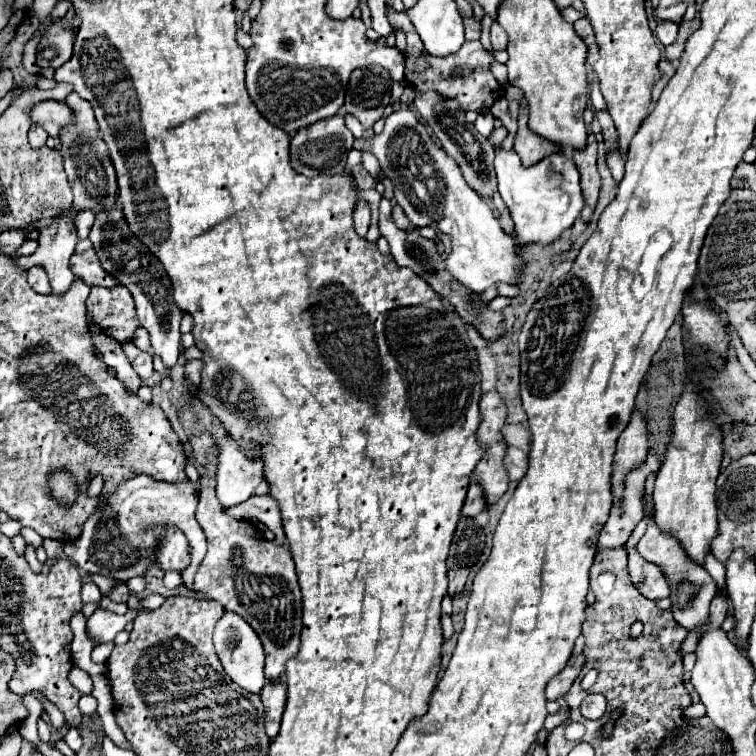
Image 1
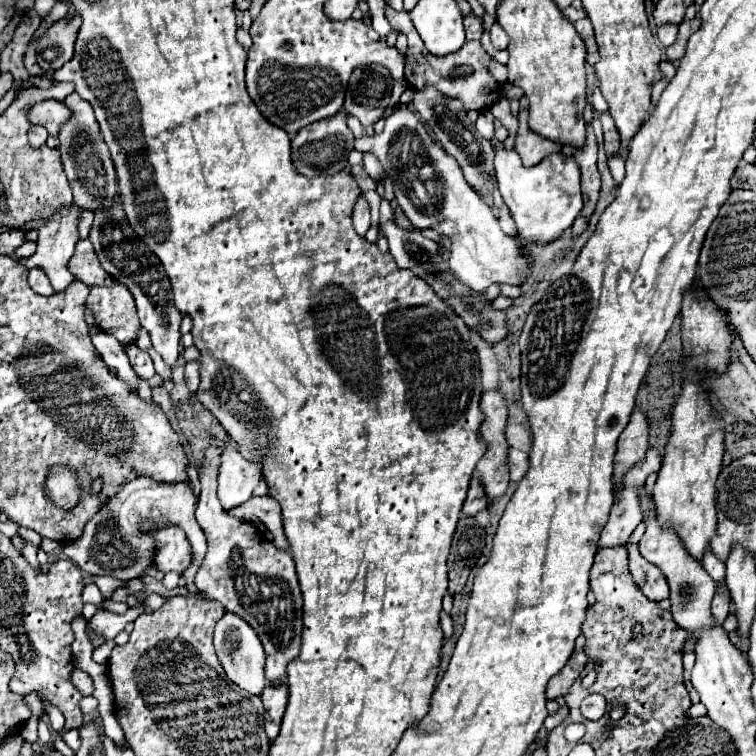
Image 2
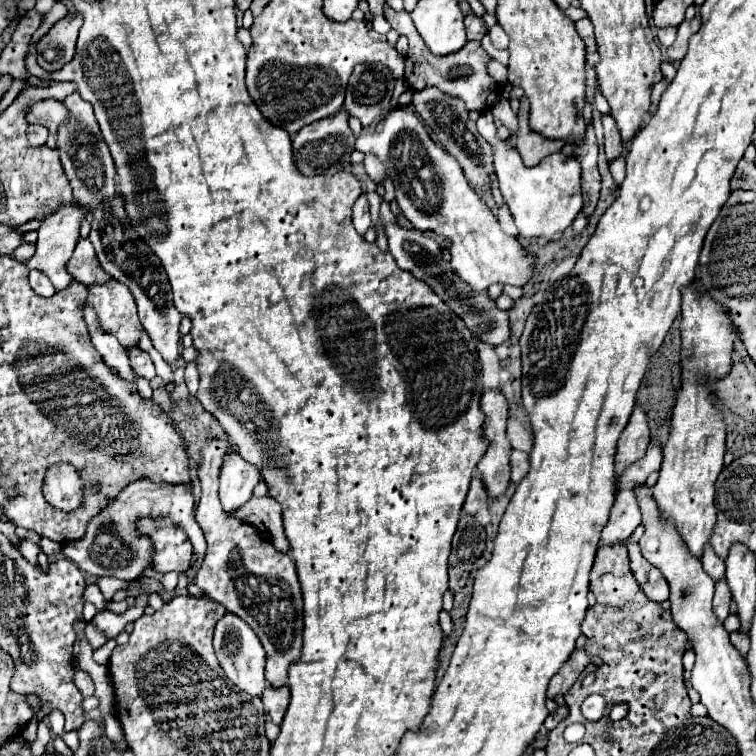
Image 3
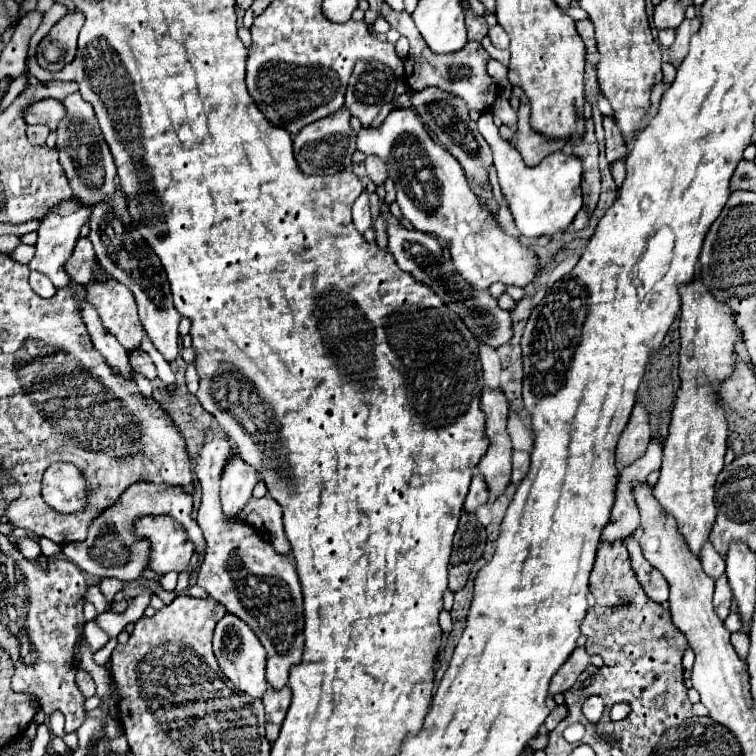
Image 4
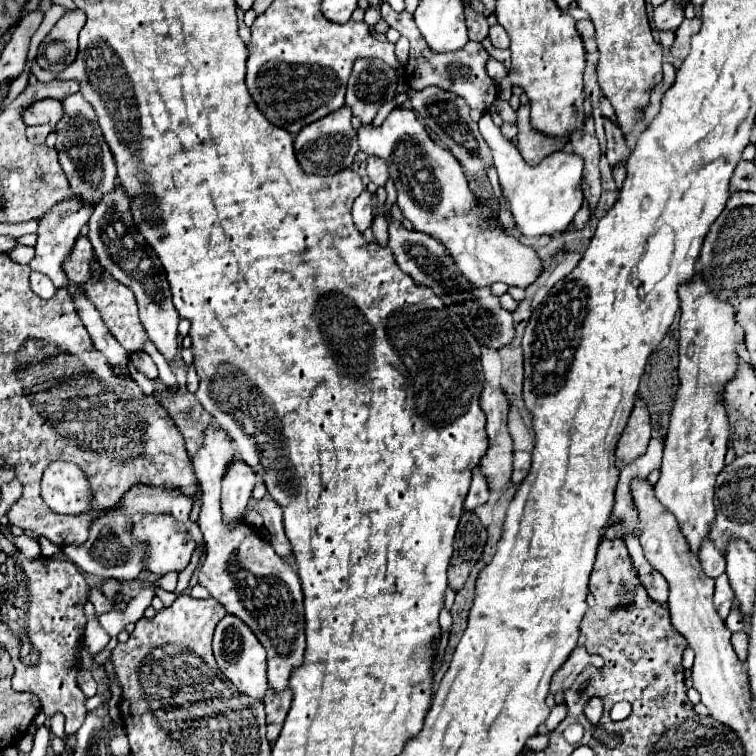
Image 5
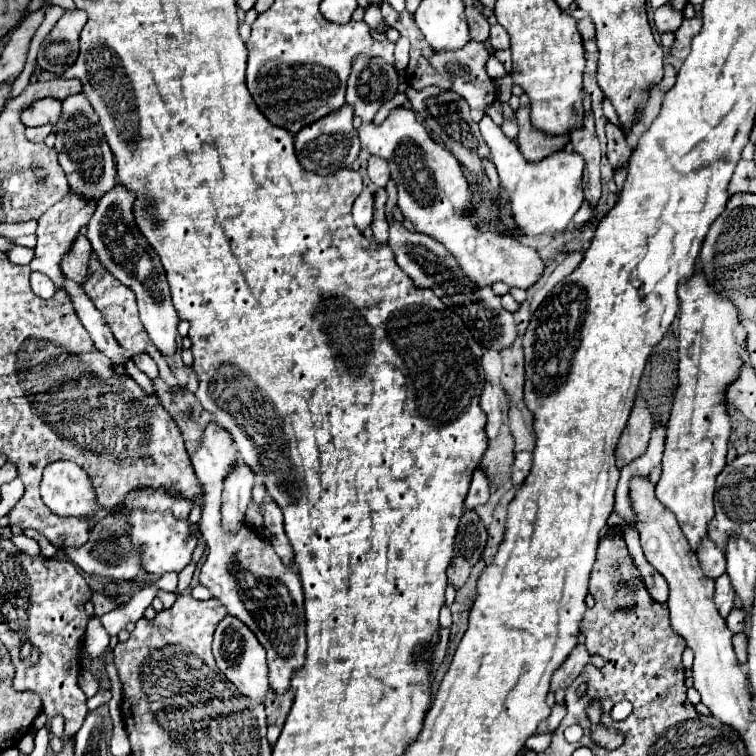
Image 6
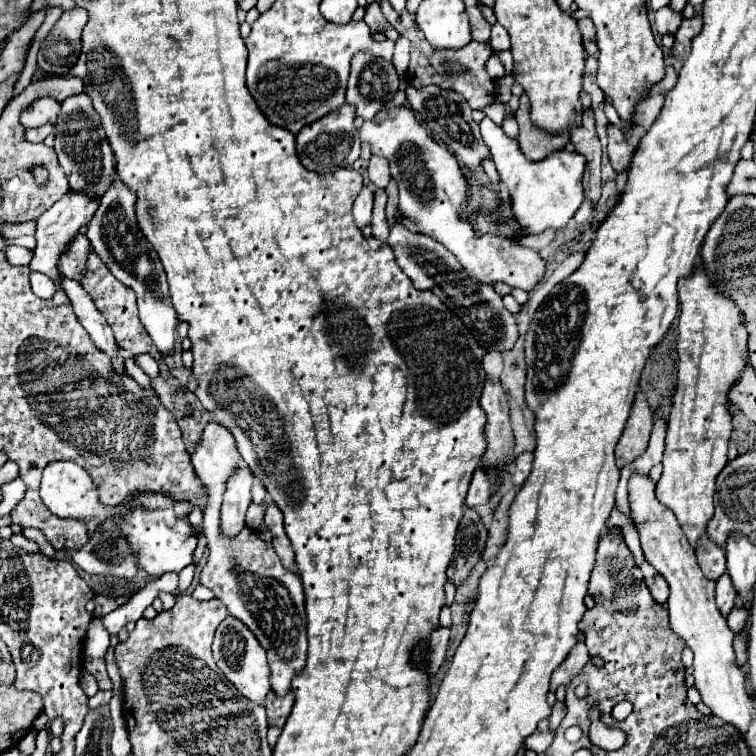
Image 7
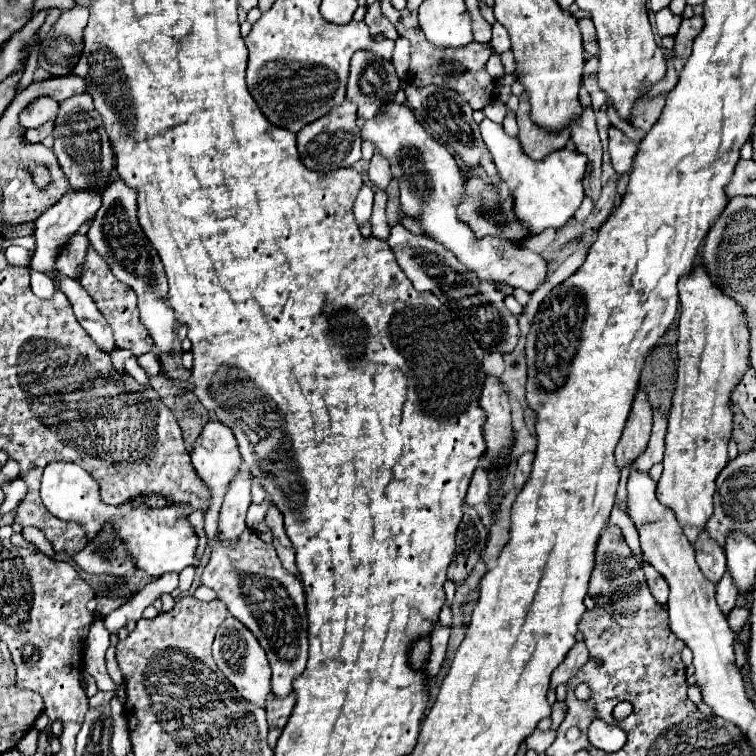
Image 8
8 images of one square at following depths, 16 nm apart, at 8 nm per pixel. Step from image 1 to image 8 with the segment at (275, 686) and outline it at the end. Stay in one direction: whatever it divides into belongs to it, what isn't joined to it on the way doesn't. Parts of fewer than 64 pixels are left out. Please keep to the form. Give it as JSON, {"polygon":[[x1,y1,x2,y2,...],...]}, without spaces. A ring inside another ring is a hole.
{"polygon":[[272,692,268,694,266,712,268,712,268,726,270,726,270,732,268,732,270,748,276,746,276,740,282,734,282,728,284,728,284,724,288,720,292,708,294,708,294,694,288,694,286,698,272,696]]}

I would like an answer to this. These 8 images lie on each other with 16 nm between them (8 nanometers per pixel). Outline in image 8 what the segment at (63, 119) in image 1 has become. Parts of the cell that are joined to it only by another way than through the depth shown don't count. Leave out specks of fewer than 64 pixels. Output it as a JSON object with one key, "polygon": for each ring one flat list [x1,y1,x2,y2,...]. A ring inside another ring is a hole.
{"polygon":[[38,98,34,100,26,110,20,114,20,124,22,128,36,128,46,122,54,122,58,116,60,104,52,98]]}

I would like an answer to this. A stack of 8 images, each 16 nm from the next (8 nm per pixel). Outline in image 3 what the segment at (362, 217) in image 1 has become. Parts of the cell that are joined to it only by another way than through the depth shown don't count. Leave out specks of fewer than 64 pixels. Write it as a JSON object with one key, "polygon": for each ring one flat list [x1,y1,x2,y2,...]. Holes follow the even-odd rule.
{"polygon":[[364,194,356,200,356,204,352,208,352,220,354,220,354,228,360,236,364,236,366,230,372,226,370,224,370,208,368,208,368,200]]}

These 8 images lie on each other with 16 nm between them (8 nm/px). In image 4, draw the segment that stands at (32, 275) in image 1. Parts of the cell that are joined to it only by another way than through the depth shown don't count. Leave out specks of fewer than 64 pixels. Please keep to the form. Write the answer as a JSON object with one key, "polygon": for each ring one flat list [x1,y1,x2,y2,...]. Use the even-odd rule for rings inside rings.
{"polygon":[[36,270,30,272,30,286,42,298,50,298,56,292,56,288,50,282,50,278,46,274,42,274,42,272,36,272]]}

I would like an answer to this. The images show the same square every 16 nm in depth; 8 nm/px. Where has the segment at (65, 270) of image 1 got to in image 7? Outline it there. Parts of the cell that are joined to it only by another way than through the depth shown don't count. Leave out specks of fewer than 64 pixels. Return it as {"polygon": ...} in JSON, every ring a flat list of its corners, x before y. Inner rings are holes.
{"polygon":[[68,192,68,196,64,196,64,200,56,202,52,208,48,208,40,218,38,218,38,228,36,228,36,244,34,256,29,264,32,271,42,272,48,278,52,278,52,282,56,286,62,284,62,272,58,270,58,260,64,256,64,252,68,250,68,246,72,244,74,236,78,234,78,230,88,224,88,220,92,218,92,212,96,212,100,200,92,200,90,196,80,196,76,192]]}

